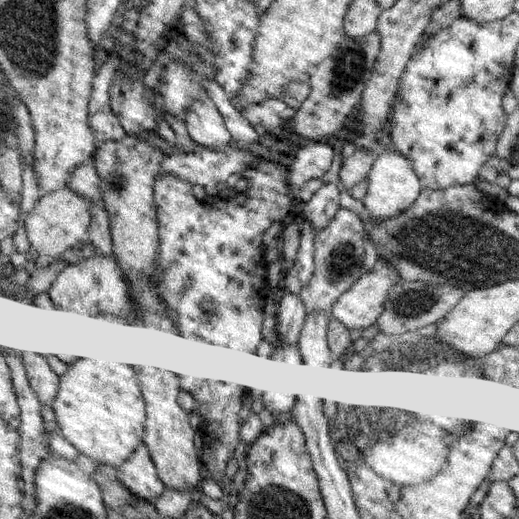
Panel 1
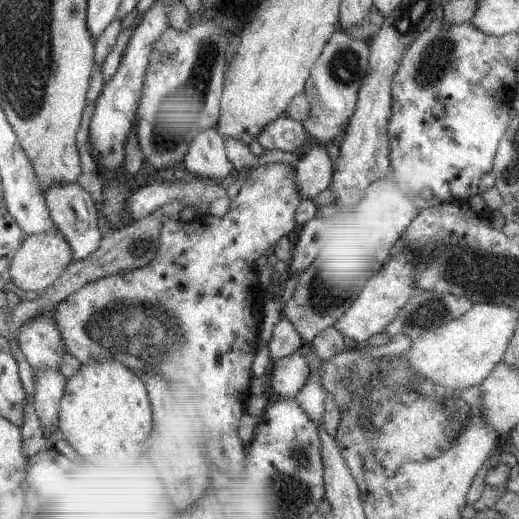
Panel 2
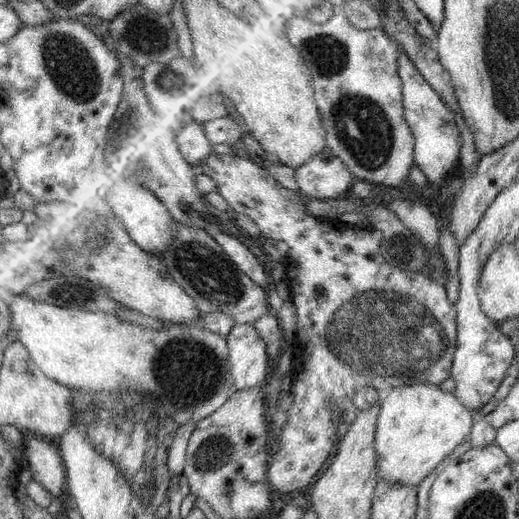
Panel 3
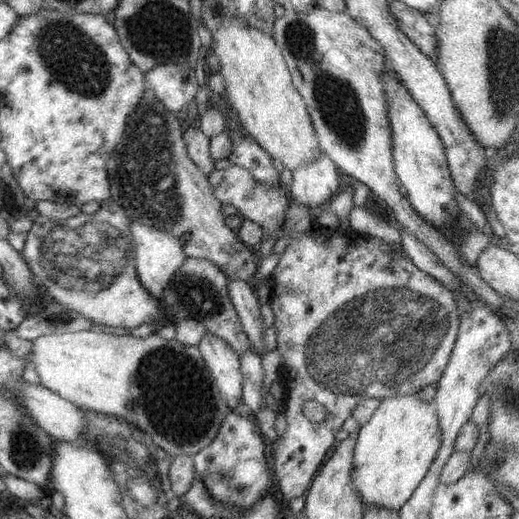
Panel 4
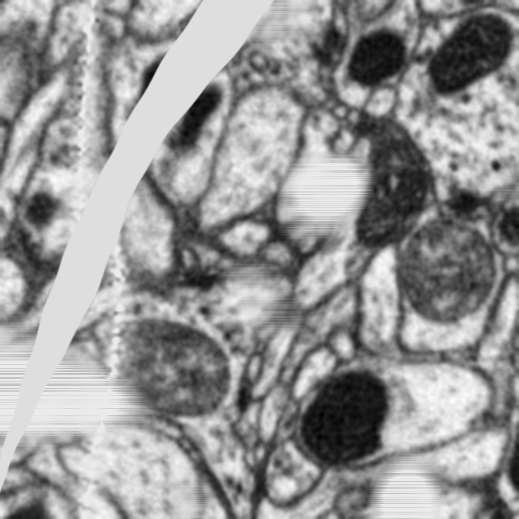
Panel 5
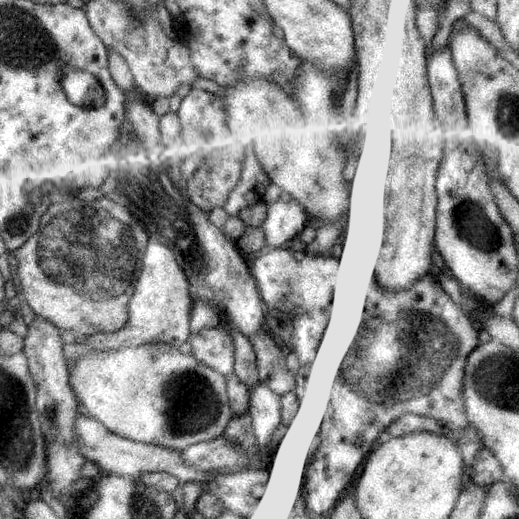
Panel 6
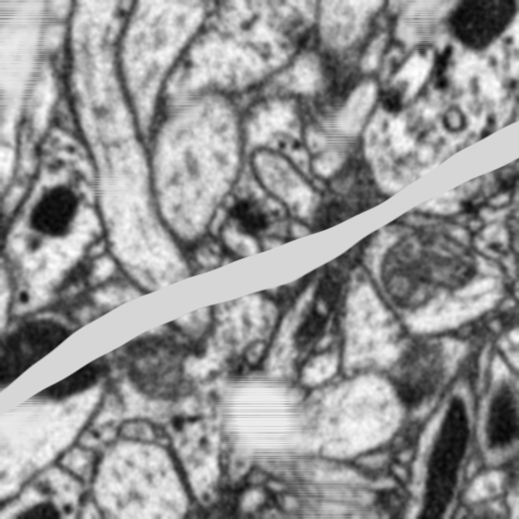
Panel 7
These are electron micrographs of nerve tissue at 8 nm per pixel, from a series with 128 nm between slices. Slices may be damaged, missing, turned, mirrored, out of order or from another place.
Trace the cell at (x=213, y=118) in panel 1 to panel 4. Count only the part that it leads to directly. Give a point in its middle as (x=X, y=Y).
(x=310, y=186)

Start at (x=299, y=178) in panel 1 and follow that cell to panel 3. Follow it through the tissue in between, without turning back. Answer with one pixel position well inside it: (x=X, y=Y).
(x=195, y=147)

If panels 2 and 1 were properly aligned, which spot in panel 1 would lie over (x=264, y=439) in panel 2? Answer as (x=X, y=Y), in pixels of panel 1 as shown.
(x=260, y=460)

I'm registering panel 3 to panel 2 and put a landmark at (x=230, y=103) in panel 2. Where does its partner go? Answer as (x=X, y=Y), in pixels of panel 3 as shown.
(x=300, y=108)

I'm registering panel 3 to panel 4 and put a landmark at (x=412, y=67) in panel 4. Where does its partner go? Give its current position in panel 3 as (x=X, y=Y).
(x=428, y=69)

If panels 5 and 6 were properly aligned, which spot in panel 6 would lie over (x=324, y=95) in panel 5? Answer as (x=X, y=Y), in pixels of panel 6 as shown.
(x=184, y=63)

